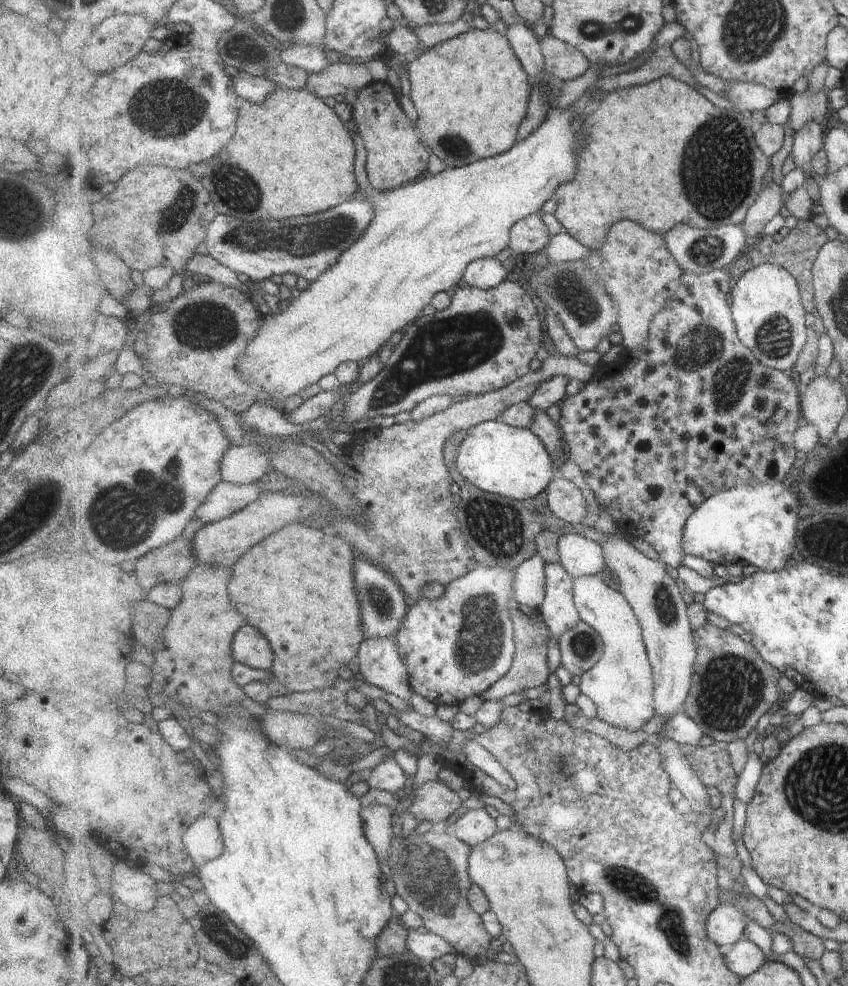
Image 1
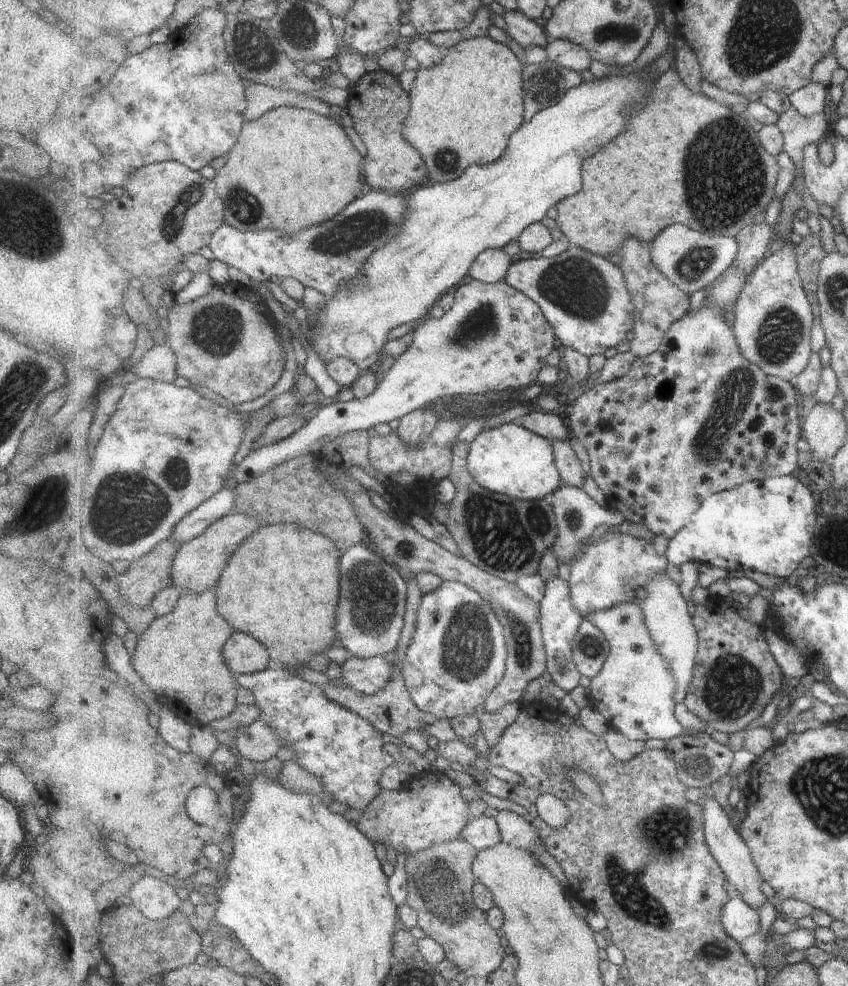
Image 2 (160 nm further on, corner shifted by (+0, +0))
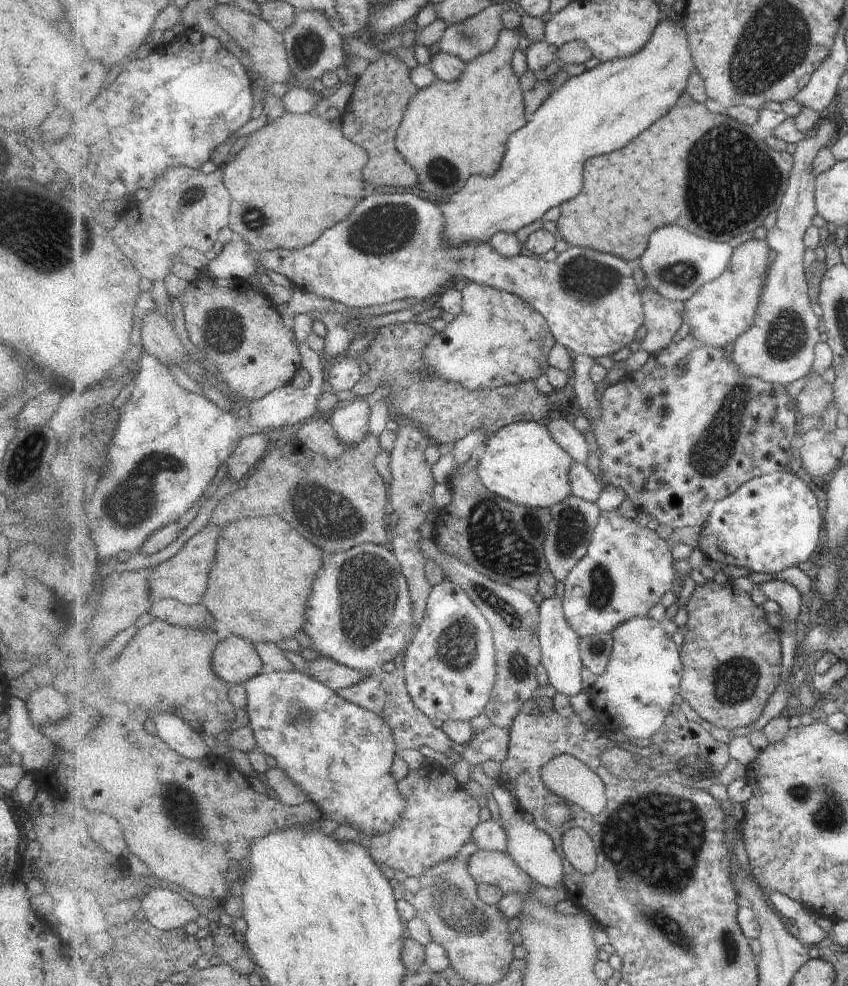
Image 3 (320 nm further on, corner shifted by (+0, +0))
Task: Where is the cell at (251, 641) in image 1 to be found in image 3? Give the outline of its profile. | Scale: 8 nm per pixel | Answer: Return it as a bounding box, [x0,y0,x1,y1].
[214,633,266,685]

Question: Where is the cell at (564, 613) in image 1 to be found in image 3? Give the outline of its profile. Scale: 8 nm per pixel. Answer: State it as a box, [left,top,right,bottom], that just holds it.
[540,596,585,698]

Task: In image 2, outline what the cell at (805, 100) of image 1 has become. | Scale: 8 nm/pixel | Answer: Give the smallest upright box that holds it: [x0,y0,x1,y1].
[776,107,829,167]

